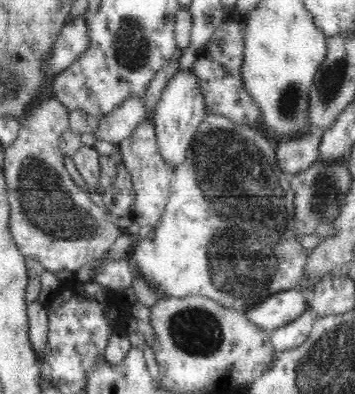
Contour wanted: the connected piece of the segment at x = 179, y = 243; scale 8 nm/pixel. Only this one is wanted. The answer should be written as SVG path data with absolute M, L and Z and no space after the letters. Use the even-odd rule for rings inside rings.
M206 114L195 132L184 162L175 166L164 214L153 230L137 241L129 253L139 274L159 297L200 295L242 313L263 298L287 294L303 280L308 261L308 251L303 243L298 242L294 232L295 194L287 175L278 166L274 146L257 128L238 125L225 116ZM214 262L220 264L220 274L214 272Z

